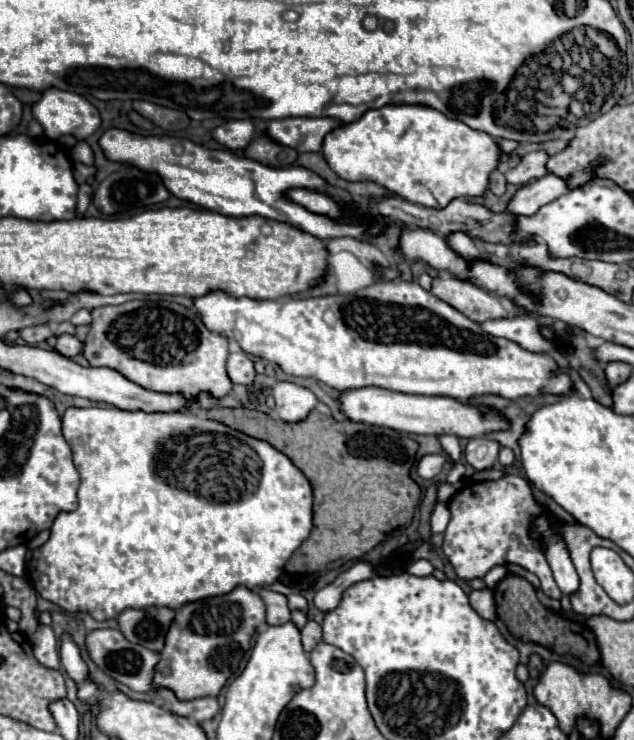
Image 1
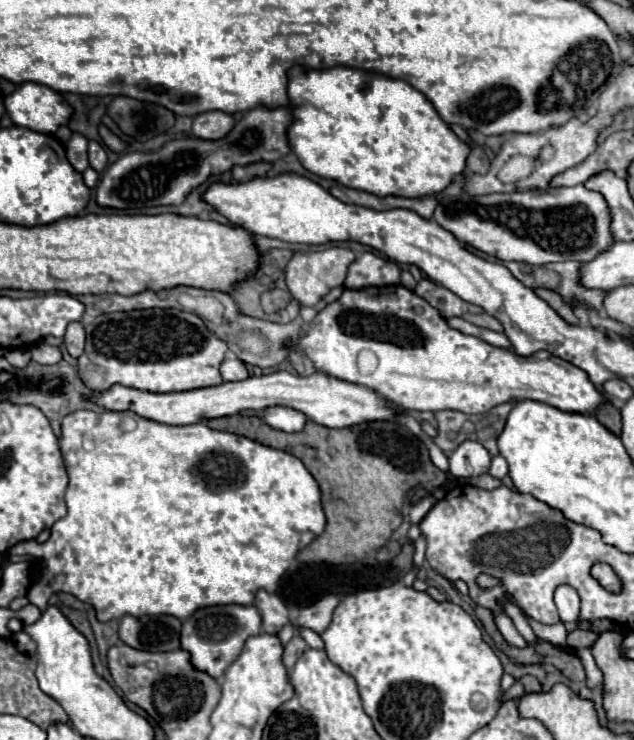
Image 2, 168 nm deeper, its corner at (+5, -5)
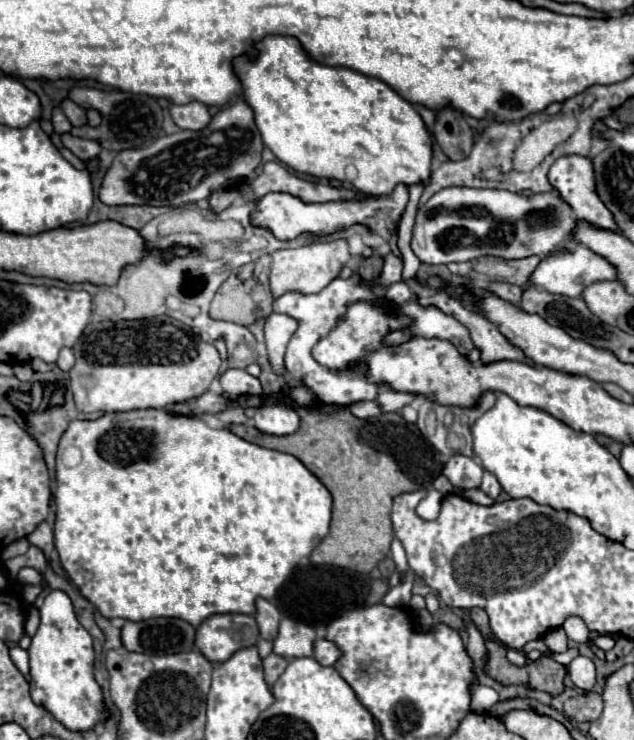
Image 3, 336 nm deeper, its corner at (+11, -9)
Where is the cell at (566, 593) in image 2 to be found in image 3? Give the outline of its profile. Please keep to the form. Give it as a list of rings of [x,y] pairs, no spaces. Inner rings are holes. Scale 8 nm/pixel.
[[[580,617],[566,619],[566,623],[562,625],[562,629],[566,631],[568,639],[572,639],[576,643],[586,643],[590,639],[590,631],[588,631],[588,627],[584,625],[584,621]]]

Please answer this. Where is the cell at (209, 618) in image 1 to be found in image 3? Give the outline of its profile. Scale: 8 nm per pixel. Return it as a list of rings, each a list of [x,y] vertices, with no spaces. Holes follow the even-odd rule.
[[[212,615],[196,631],[196,647],[212,663],[226,661],[232,653],[258,643],[258,625],[252,615]]]

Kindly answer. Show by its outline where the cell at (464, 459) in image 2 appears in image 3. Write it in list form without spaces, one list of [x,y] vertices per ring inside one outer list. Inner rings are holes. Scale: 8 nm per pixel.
[[[452,455],[444,465],[444,475],[458,489],[478,489],[482,483],[482,465],[464,455]]]

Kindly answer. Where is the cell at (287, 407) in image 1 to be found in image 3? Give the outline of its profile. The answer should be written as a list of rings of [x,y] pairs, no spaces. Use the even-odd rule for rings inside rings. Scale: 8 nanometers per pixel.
[[[266,403],[266,405],[256,407],[254,425],[262,433],[290,435],[290,433],[298,431],[300,417],[298,417],[296,409],[292,409],[286,403]]]

